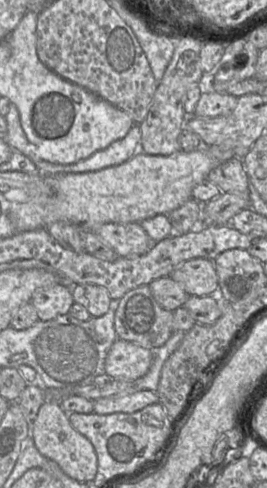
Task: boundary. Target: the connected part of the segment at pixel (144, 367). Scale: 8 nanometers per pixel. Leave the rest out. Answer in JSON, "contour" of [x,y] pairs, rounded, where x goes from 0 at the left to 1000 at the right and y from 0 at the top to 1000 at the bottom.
{"contour":[[[442,693],[401,725],[393,760],[423,779],[509,781],[551,766],[569,740],[569,717]]]}

